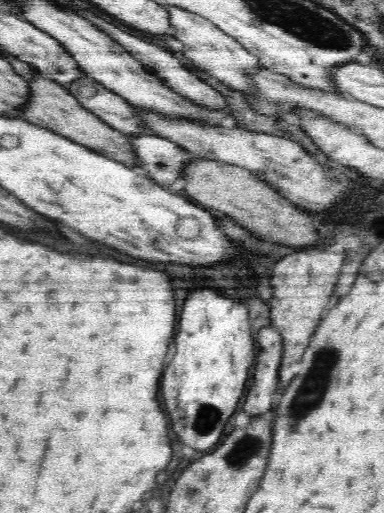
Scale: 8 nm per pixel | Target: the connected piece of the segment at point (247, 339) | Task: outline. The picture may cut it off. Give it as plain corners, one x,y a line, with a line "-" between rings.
197,289
183,305
179,333
175,337
175,357
167,365
161,381
161,397
167,419
177,439
196,452
213,449
225,431
225,423
237,409
256,361
256,343
251,337
249,313
239,299

